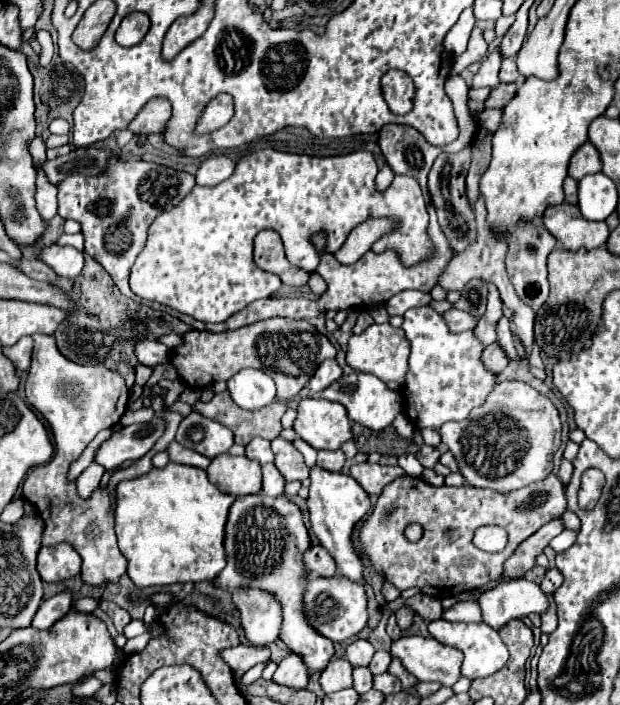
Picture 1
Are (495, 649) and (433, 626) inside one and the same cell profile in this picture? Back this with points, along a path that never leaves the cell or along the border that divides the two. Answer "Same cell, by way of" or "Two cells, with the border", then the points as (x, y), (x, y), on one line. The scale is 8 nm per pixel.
Same cell, by way of (488, 644)

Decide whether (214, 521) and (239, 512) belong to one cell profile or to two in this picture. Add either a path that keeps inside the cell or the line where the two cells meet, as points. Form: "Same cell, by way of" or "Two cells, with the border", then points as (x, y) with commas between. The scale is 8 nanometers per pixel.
Two cells, with the border (214, 580), (214, 577), (224, 569), (226, 564), (225, 552), (223, 550), (223, 530), (225, 529), (228, 511), (235, 498)

